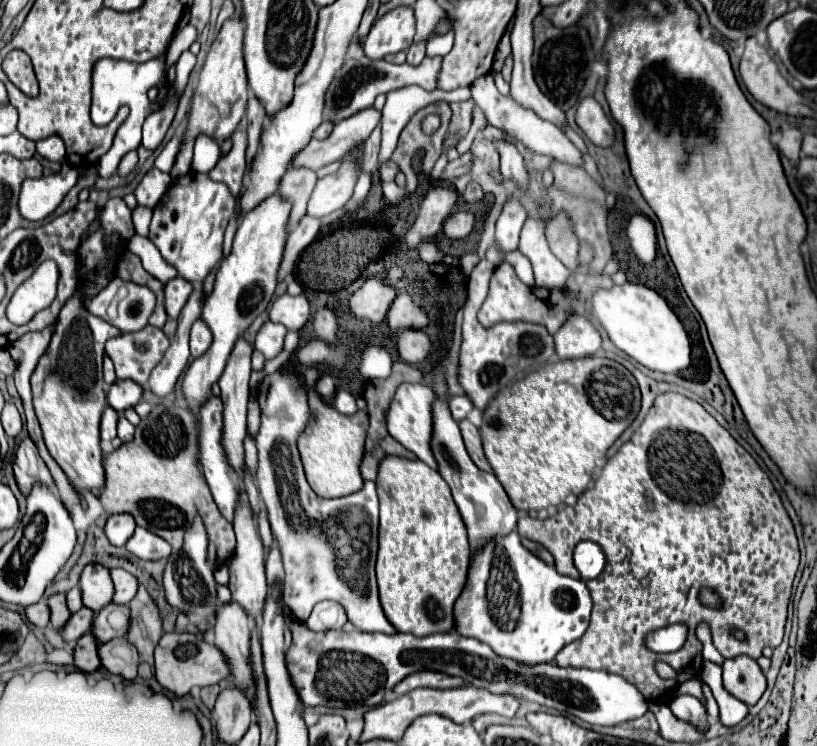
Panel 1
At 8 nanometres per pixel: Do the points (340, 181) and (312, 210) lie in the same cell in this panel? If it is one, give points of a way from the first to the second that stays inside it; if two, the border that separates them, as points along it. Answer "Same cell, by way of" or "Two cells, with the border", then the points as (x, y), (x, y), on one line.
Same cell, by way of (327, 195)

